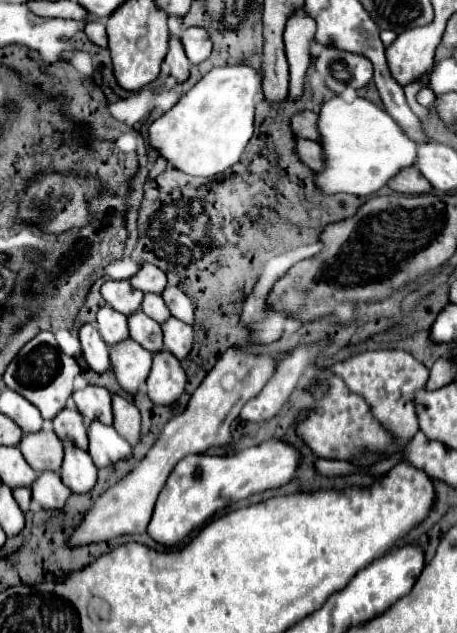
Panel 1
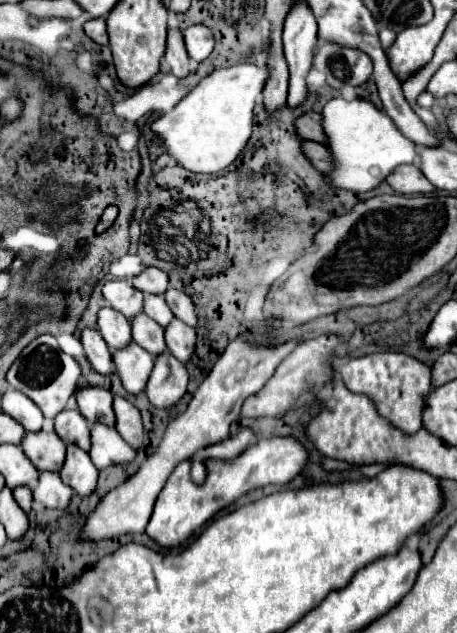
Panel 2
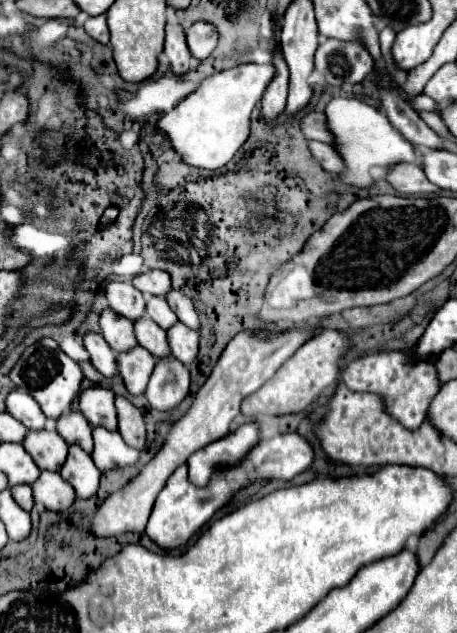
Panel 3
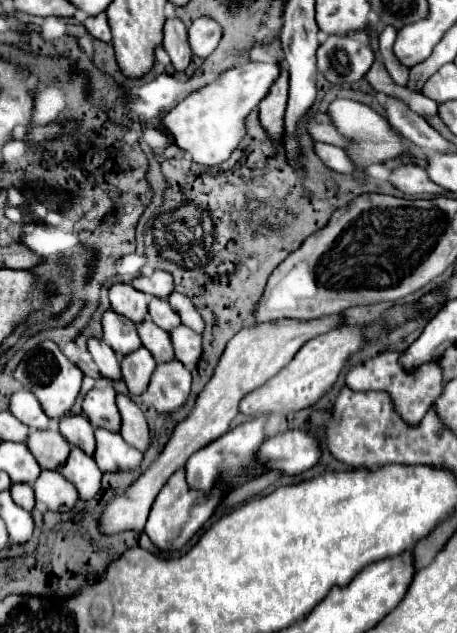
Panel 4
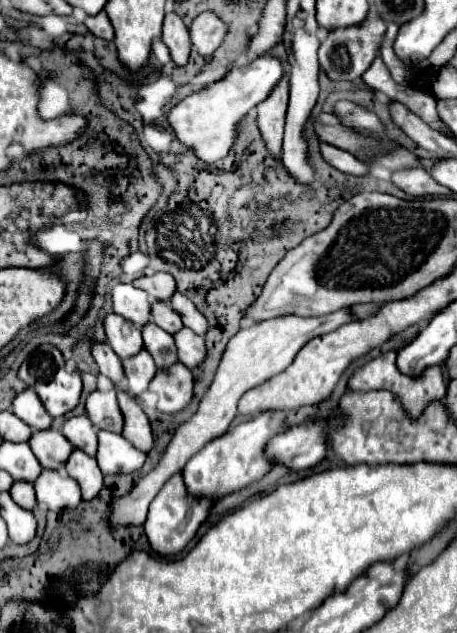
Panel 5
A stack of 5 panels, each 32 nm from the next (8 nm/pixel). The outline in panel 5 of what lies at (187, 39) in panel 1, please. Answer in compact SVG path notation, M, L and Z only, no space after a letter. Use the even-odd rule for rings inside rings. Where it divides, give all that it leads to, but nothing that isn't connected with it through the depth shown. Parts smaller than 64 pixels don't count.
M212 10L202 12L190 26L192 46L202 56L210 56L222 44L226 34L228 24L224 24L224 20L220 20L220 16L216 16Z

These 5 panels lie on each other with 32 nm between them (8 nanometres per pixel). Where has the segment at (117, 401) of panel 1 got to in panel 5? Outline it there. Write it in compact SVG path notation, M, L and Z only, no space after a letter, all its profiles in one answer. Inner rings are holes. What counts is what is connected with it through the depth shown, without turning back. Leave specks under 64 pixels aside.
M122 390L118 392L118 404L120 404L120 410L124 414L124 432L122 432L122 436L126 440L130 440L138 450L148 452L154 444L152 426L150 426L148 416L140 408L138 400L134 396L130 396L128 392L122 392Z

